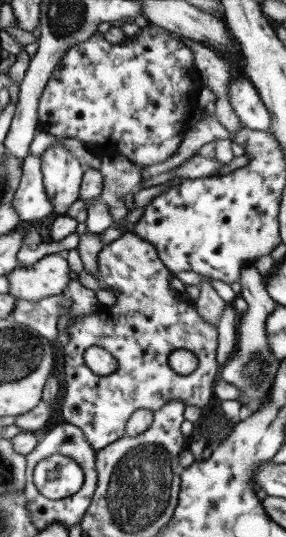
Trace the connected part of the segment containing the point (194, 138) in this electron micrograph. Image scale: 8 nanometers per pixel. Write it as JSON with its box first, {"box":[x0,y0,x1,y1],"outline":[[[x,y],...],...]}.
{"box":[142,113,230,180],"outline":[[[207,113],[205,118],[199,120],[186,132],[178,152],[171,155],[169,160],[143,168],[142,179],[147,180],[177,169],[193,158],[193,155],[198,155],[199,148],[205,143],[219,139],[230,139],[230,131],[225,129],[215,116]]]}

